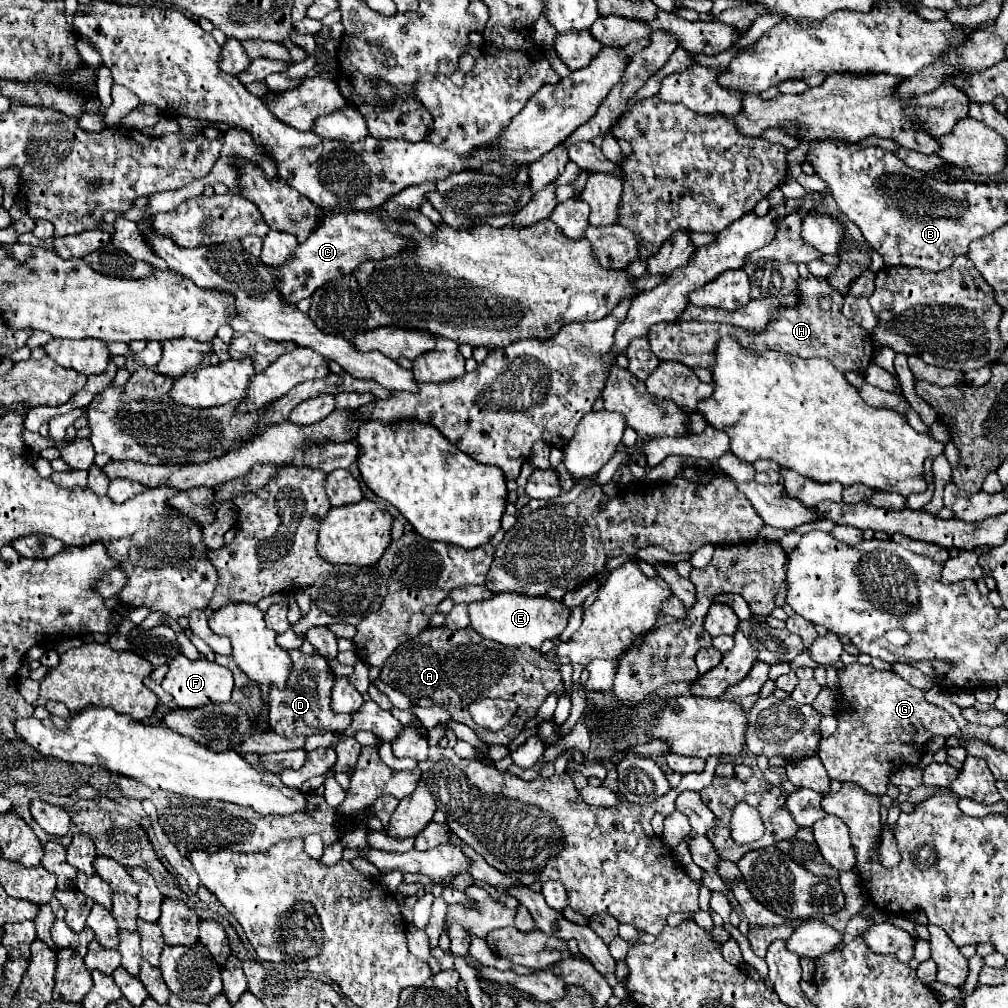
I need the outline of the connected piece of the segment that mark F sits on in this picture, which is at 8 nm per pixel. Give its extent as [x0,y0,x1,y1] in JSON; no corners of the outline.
[164,654,234,708]

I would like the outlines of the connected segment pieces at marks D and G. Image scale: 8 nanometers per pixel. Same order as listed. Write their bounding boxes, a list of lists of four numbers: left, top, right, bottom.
[[270,650,352,736],[818,662,960,796]]

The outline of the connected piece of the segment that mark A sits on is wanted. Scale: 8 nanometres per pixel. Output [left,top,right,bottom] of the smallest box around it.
[380,626,564,744]

